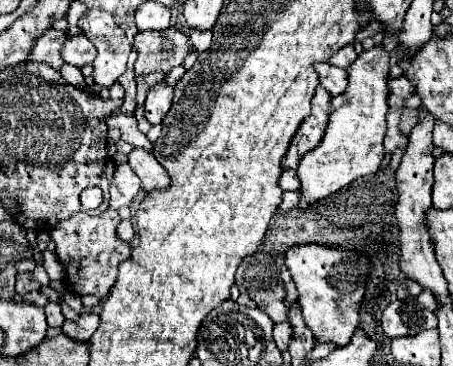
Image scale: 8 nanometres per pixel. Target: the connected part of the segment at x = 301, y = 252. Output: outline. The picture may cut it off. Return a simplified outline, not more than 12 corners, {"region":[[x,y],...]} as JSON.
{"region":[[299,244],[285,266],[317,342],[359,326],[367,252]]}

